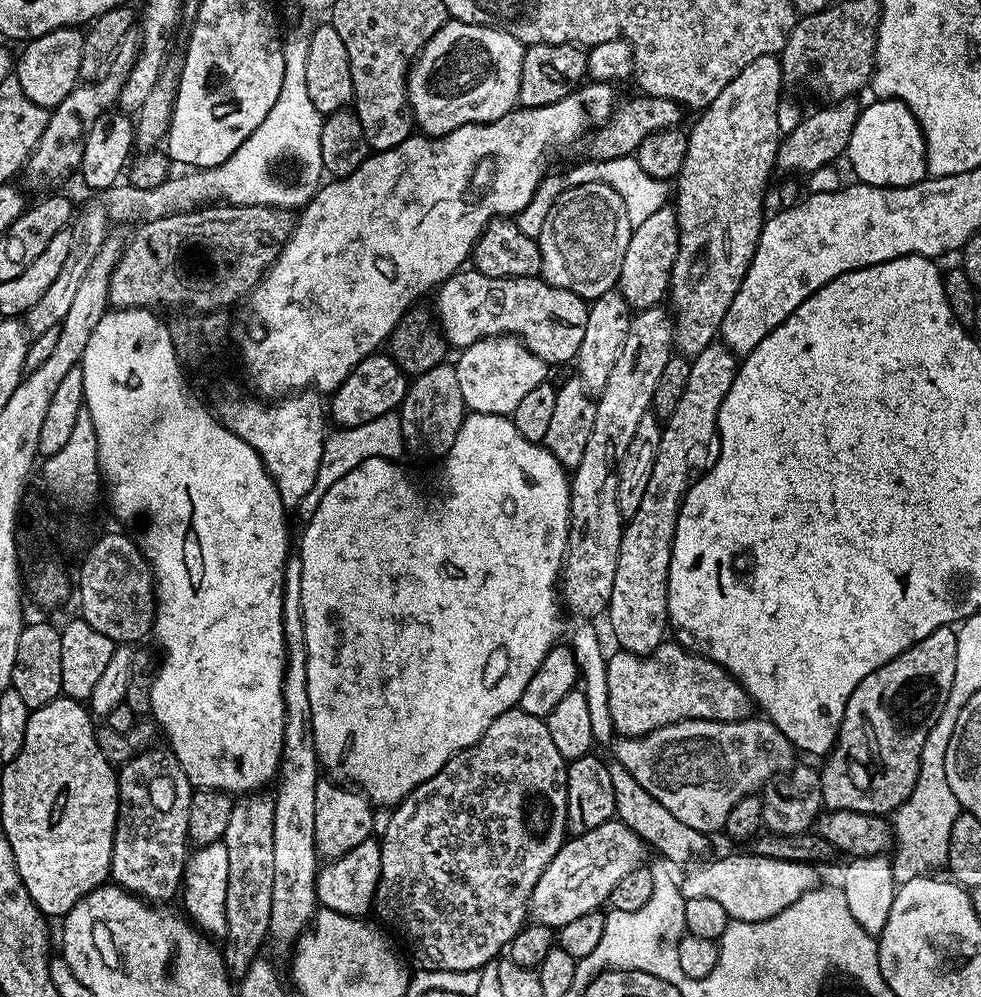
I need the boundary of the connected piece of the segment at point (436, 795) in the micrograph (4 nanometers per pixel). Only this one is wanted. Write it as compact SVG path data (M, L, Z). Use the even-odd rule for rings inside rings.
M517 706L494 718L486 734L482 734L482 738L478 738L474 746L464 748L455 756L451 756L446 766L438 770L438 774L418 785L411 794L395 805L391 812L392 817L389 818L388 825L384 828L384 836L382 835L380 840L382 870L380 880L376 884L374 901L374 912L380 915L379 923L391 929L401 941L404 939L412 947L413 954L421 960L421 965L447 974L472 972L493 963L507 949L508 943L518 934L518 930L524 927L529 915L528 900L532 897L534 886L538 886L542 870L546 870L546 866L554 862L554 854L558 854L558 850L564 845L568 832L568 764L554 747L547 723L539 716L526 714Z

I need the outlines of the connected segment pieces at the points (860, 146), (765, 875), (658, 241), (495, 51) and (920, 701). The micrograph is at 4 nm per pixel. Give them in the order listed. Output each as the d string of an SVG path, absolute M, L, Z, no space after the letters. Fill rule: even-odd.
M879 98L865 103L858 122L854 122L854 134L850 134L846 160L856 164L855 179L870 182L876 188L906 188L921 179L928 167L928 151L924 145L924 131L909 108L900 100Z
M748 850L737 856L724 856L721 860L710 859L697 863L700 864L697 868L687 869L688 877L679 881L680 894L684 900L711 898L725 908L729 921L762 922L774 918L774 914L780 914L786 906L798 902L802 894L818 887L817 869L810 864L754 856Z
M664 205L643 224L633 229L617 280L617 289L622 298L626 298L629 309L655 308L665 303L670 292L679 237L676 211L669 205Z
M449 19L425 42L408 70L408 108L413 121L434 136L445 136L466 121L488 124L517 107L525 45L501 28Z
M951 627L939 628L854 686L836 744L823 761L824 768L819 769L825 809L884 816L910 798L927 735L946 706L950 686L954 686L957 658L956 632Z

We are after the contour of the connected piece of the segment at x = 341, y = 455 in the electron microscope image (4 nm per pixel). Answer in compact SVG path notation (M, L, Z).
M387 412L380 418L376 418L373 422L363 423L362 426L335 429L325 437L323 462L319 466L318 478L315 479L314 486L299 503L296 514L301 517L301 521L307 522L314 516L322 499L326 498L327 491L335 482L345 477L350 470L354 470L355 466L361 464L362 461L369 460L374 457L382 457L384 459L396 460L401 453L405 453L404 435L402 434L401 420L399 413Z

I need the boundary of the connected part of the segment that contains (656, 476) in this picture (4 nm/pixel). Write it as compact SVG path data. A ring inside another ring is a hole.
M713 342L694 357L691 357L690 378L686 382L686 390L682 390L682 398L678 398L678 406L674 406L674 414L666 417L666 423L660 429L658 454L650 470L650 483L642 497L642 503L634 515L627 517L622 534L622 546L618 550L618 570L614 570L614 590L610 590L610 602L606 613L606 621L612 627L612 636L623 651L635 656L649 656L650 653L665 643L664 631L669 631L668 618L668 571L672 557L672 539L678 522L680 507L688 486L697 475L696 463L700 460L700 452L715 454L720 450L720 433L716 430L718 410L722 410L722 402L726 394L730 394L730 386L736 377L738 357L722 342Z

